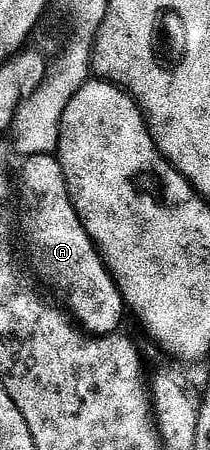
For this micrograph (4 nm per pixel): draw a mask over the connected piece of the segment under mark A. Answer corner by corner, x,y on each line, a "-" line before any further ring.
55,154
33,156
23,158
21,164
23,167
19,170
19,210
23,215
19,218
19,226
23,229
28,244
31,245
31,254
35,257
35,270
39,273
40,280
49,289
59,293
60,300
67,305
66,313
76,323
79,321
88,335
106,336
116,333
122,327
119,325
123,322
123,314
125,315
125,303
119,285
115,283
115,279
111,277
106,264
103,263
103,255
99,253
89,232
85,232
77,216
77,208
73,208
65,172
61,168
58,157

